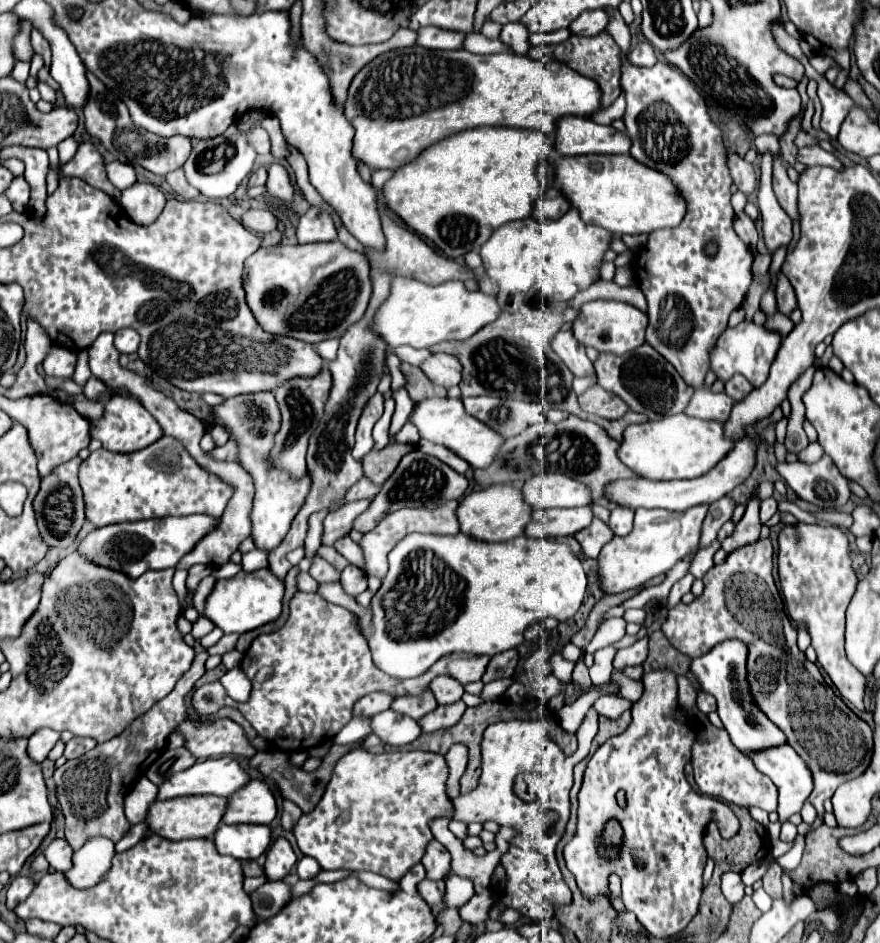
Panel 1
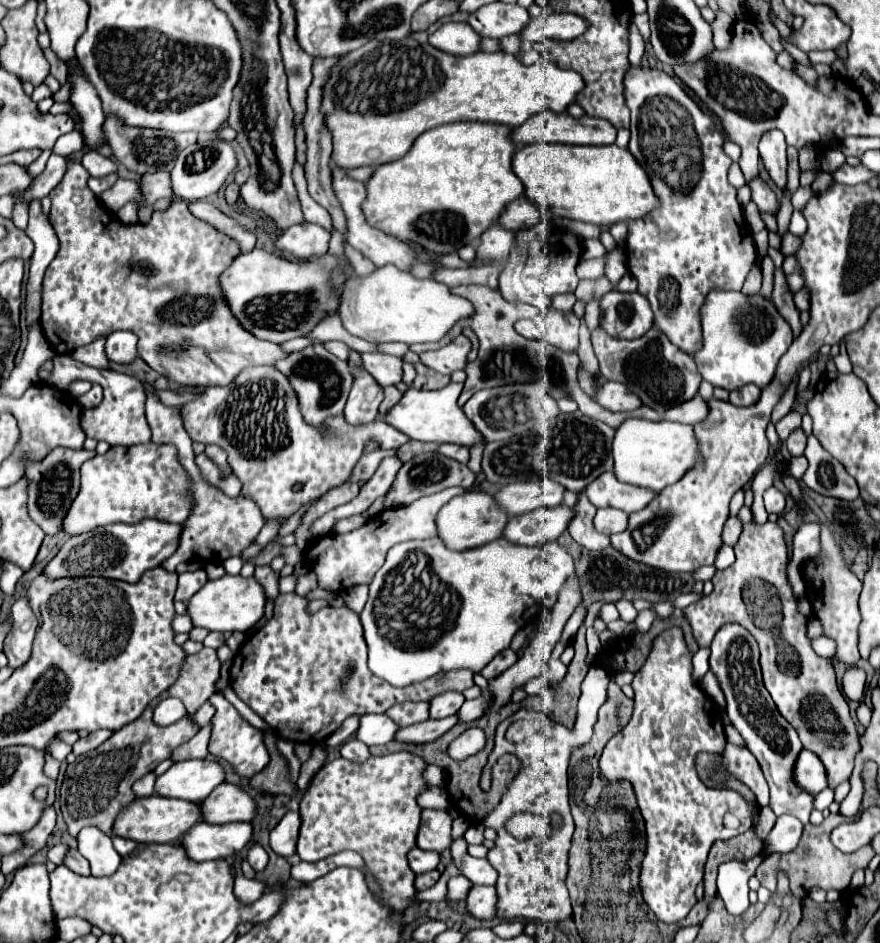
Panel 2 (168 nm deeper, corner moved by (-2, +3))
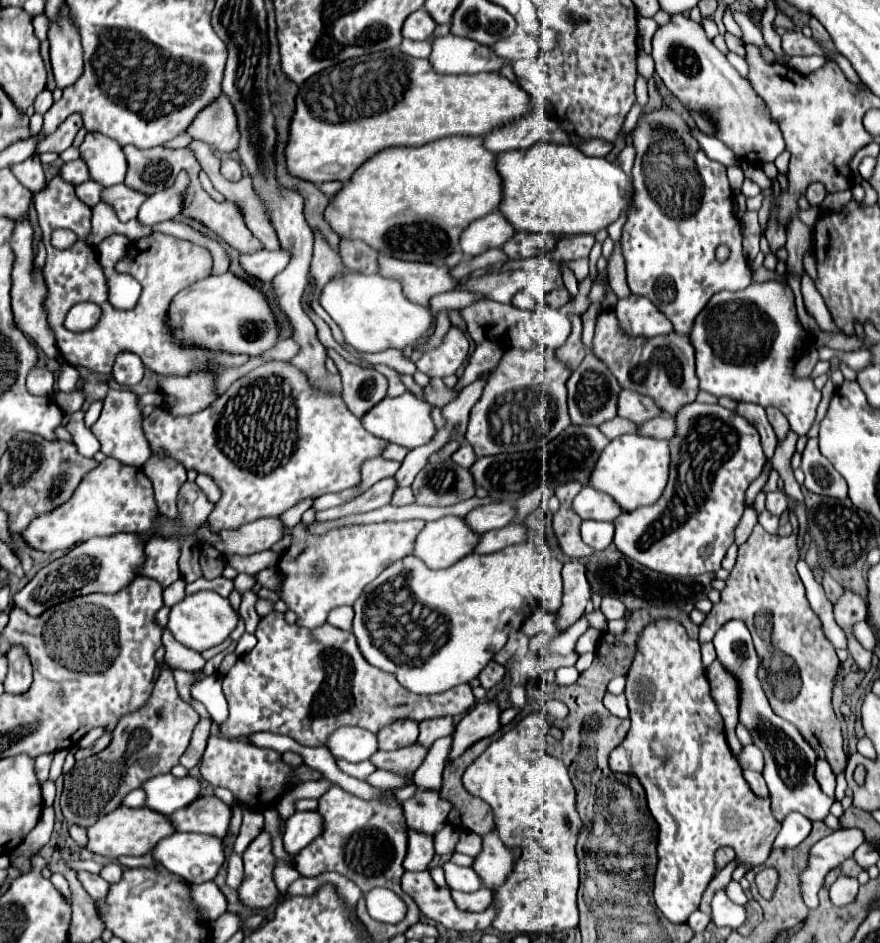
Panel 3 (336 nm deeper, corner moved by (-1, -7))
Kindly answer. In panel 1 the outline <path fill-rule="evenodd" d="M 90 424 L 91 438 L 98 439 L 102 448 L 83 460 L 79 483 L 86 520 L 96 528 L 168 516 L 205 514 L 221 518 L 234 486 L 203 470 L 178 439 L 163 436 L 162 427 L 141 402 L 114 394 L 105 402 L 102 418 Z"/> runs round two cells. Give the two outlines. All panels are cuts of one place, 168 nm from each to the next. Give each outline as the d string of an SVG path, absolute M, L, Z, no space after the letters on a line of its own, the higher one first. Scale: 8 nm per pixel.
M114 394L111 399L105 402L104 415L97 421L90 421L91 438L98 439L102 448L113 453L128 454L144 449L163 437L162 427L155 422L141 402L131 399L130 396Z
M170 436L135 453L113 453L104 448L91 452L80 467L79 483L86 520L96 528L168 516L205 514L221 518L234 492L234 486L203 470L182 442Z

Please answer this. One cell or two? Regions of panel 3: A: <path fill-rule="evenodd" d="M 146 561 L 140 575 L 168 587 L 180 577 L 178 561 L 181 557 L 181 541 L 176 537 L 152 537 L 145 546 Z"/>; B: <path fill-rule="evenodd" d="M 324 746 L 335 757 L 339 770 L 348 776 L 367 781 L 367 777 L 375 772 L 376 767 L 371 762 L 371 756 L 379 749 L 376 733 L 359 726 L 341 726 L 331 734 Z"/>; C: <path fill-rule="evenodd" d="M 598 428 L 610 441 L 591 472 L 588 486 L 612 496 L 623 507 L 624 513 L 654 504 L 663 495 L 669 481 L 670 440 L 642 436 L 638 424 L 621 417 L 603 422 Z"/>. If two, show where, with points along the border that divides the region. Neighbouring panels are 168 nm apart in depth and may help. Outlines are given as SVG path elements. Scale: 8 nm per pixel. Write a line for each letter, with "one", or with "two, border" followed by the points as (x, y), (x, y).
A: one
B: two, border (336, 759), (342, 758), (351, 762), (370, 759)
C: two, border (638, 433), (622, 433), (610, 441)

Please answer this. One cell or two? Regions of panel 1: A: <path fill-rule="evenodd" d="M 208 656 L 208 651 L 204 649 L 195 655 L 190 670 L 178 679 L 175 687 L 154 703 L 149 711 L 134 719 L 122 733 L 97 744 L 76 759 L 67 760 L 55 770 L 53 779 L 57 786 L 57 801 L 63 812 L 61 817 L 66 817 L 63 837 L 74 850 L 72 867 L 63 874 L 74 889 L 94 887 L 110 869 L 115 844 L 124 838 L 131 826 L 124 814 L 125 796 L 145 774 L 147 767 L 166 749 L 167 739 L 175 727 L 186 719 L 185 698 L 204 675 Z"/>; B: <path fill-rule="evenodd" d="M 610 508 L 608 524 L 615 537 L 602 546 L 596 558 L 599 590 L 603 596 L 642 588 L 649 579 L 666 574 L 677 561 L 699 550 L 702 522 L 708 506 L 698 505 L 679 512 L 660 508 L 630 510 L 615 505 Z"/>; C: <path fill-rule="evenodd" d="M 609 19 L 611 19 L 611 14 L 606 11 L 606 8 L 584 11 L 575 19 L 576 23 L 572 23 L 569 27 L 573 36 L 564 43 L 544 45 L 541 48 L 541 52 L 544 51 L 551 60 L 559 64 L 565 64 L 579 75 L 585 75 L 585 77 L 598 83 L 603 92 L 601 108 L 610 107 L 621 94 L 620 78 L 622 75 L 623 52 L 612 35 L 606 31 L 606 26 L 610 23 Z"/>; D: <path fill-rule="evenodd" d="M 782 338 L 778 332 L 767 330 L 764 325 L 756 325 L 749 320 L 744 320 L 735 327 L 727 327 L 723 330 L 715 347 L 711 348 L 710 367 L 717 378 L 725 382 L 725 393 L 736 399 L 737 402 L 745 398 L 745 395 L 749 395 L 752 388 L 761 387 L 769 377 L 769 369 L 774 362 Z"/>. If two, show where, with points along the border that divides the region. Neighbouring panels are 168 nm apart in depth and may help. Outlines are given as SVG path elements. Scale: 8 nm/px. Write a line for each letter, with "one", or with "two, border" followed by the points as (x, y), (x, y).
A: two, border (114, 844), (109, 838), (95, 836), (88, 839), (74, 851)
B: two, border (635, 510), (631, 531), (625, 535), (615, 536)
C: two, border (605, 30), (593, 35), (578, 34), (573, 36)
D: two, border (725, 382), (735, 373), (738, 373), (753, 387)

